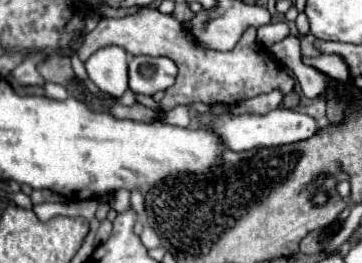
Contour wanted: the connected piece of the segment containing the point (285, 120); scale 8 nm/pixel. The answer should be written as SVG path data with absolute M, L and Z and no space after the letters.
M277 108L265 116L231 116L231 114L221 114L221 116L213 116L213 114L205 114L193 116L197 120L199 128L207 128L207 130L215 130L223 144L229 150L235 152L243 152L243 150L251 150L251 148L265 148L265 146L283 146L283 144L293 144L293 142L301 142L305 138L313 138L313 134L317 134L319 126L315 122L315 118L311 118L309 114L301 114L295 110L287 110L287 108Z

